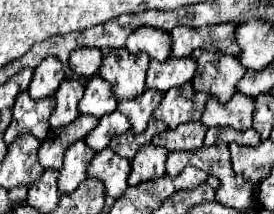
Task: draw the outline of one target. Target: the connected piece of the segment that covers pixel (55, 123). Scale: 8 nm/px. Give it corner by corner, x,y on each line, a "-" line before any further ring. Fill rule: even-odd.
76,79
62,81
60,89
56,91
56,107
50,115
50,127
66,127
78,117
78,101
84,95
84,85

